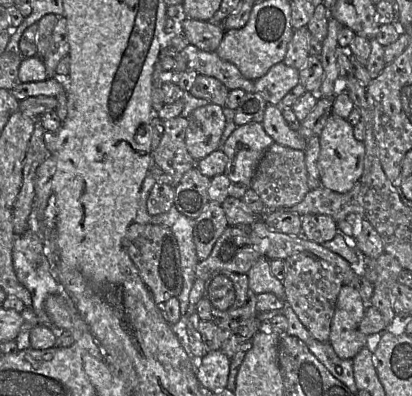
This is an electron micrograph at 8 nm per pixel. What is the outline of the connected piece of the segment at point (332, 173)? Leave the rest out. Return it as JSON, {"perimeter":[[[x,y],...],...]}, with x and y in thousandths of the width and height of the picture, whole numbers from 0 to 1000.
{"perimeter":[[[803,288],[777,341],[774,437],[779,465],[818,487],[842,487],[883,432],[886,366],[859,346],[859,321],[823,293]]]}

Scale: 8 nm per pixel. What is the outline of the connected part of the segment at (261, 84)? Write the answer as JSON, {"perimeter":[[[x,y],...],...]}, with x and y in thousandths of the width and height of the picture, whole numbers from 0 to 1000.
{"perimeter":[[[680,157],[617,205],[617,232],[631,237],[650,263],[677,268],[689,242],[723,212],[726,177]]]}

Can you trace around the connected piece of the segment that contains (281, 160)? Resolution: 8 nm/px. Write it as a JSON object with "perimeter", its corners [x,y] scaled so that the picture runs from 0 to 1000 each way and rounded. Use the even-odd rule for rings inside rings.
{"perimeter":[[[665,359],[633,399],[607,472],[629,492],[648,533],[667,533],[723,515],[752,482],[740,384]]]}

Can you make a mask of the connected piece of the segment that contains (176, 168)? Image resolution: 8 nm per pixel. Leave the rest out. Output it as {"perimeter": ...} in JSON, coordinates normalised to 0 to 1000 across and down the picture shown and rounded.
{"perimeter":[[[442,293],[393,306],[391,354],[369,386],[374,414],[417,447],[417,472],[478,414],[451,374],[454,321],[456,301]]]}

